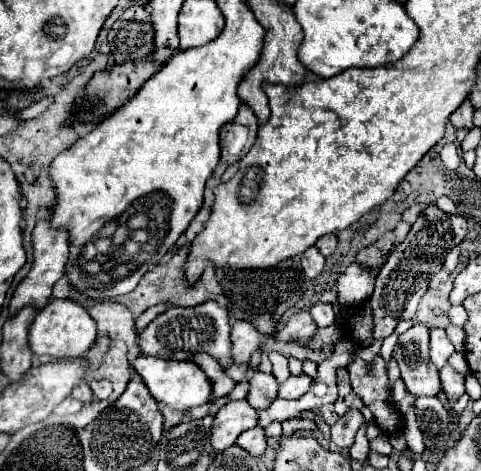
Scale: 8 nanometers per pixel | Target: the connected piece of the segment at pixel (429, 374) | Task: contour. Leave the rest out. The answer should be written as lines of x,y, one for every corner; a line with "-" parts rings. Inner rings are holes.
414,324
410,330
400,334
394,348
394,358
398,360
402,380
410,394
436,396
442,390
438,370
428,356
426,324

